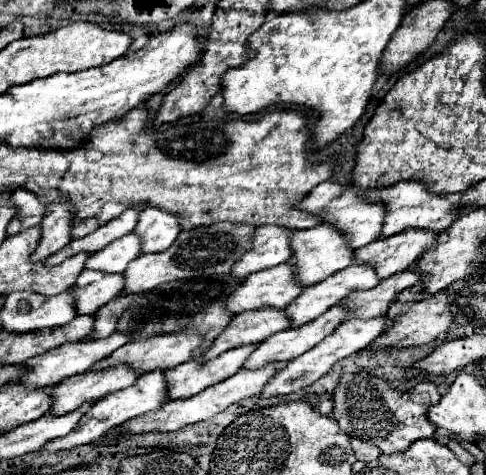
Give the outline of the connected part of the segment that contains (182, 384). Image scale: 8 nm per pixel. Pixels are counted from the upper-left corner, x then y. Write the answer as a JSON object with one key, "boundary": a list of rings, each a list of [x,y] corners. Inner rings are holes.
{"boundary":[[[240,345],[220,353],[210,361],[192,359],[186,361],[184,365],[178,365],[176,369],[168,369],[166,381],[168,381],[170,399],[192,397],[202,389],[210,387],[212,383],[220,383],[232,377],[238,369],[242,369],[244,361],[250,357],[254,349],[256,345]]]}

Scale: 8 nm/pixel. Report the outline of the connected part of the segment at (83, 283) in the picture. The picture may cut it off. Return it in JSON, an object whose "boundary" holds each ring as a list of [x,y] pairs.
{"boundary":[[[84,269],[78,281],[74,283],[76,291],[76,313],[88,315],[96,313],[102,305],[106,305],[110,299],[118,297],[124,289],[124,277],[122,275],[110,275],[100,273],[92,269]]]}

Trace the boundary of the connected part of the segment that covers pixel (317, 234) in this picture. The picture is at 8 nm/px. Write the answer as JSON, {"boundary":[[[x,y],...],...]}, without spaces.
{"boundary":[[[322,223],[312,229],[296,231],[292,235],[292,249],[294,249],[294,255],[292,255],[290,263],[296,265],[296,269],[300,273],[298,279],[304,285],[316,285],[320,281],[328,279],[330,275],[334,275],[336,271],[342,271],[354,263],[354,249],[348,245],[348,239],[344,237],[344,233],[340,233],[340,229],[336,229],[330,223]]]}

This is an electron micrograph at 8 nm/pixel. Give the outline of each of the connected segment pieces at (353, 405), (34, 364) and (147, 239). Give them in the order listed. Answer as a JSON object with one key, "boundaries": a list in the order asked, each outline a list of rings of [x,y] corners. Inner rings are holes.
{"boundaries":[[[[344,373],[334,389],[334,419],[340,429],[344,429],[350,437],[368,441],[376,445],[382,453],[406,451],[414,441],[432,437],[434,425],[426,419],[428,407],[440,399],[438,387],[430,381],[420,381],[416,387],[408,391],[398,391],[388,385],[388,381],[368,373]]],[[[114,331],[110,337],[106,339],[84,339],[84,341],[74,341],[68,345],[60,345],[56,349],[50,349],[48,353],[42,353],[40,357],[32,357],[26,365],[28,365],[28,373],[20,379],[20,383],[30,385],[30,387],[46,387],[46,385],[56,385],[60,381],[64,381],[66,377],[72,377],[76,373],[84,373],[86,369],[90,369],[94,363],[102,361],[104,357],[112,355],[120,345],[128,343],[130,337],[128,333],[120,333]]],[[[146,207],[134,229],[142,237],[142,253],[166,251],[180,233],[178,217],[158,207]]]]}

